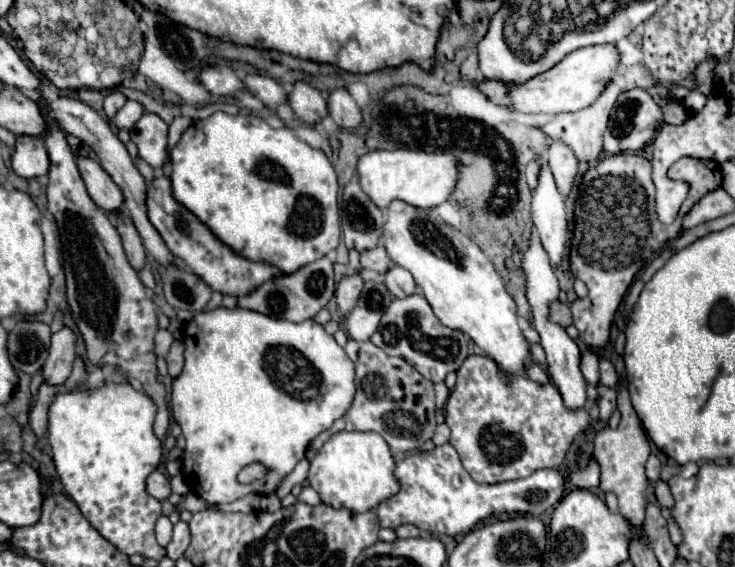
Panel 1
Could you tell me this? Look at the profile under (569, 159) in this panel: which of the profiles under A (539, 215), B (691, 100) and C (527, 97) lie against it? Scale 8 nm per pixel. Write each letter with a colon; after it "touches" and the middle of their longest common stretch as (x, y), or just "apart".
A: touches (553, 176)
B: apart
C: apart

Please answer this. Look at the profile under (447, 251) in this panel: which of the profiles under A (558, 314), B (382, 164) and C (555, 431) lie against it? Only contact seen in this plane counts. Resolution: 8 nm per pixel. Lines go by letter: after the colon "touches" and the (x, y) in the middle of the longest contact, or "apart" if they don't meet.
A: apart
B: touches (408, 203)
C: touches (499, 366)

